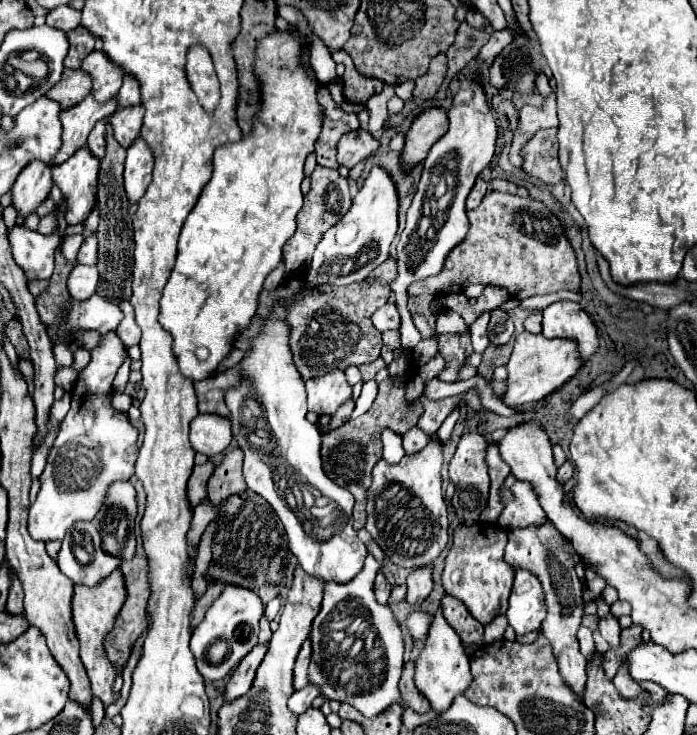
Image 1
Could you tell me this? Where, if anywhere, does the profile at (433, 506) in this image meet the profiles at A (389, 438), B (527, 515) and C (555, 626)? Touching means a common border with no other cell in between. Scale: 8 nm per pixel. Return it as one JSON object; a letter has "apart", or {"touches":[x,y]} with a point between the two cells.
{"A":{"touches":[393,462]},"B":"apart","C":"apart"}

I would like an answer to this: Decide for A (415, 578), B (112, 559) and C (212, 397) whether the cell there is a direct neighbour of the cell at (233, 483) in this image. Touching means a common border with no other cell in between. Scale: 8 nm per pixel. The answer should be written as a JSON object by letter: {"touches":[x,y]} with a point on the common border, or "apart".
{"A":"apart","B":"apart","C":"apart"}

